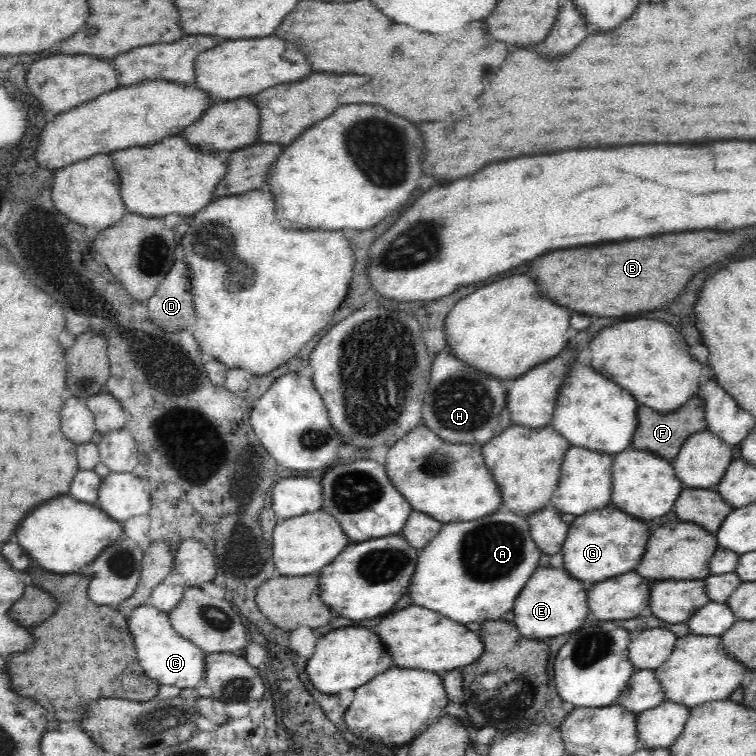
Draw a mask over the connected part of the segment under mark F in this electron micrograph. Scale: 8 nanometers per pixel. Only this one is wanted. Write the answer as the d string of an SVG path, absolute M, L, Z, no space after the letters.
M698 396L690 398L686 404L682 404L680 408L669 413L659 413L657 410L640 406L636 417L638 417L638 426L634 432L631 448L649 451L668 462L672 462L676 458L682 444L690 435L707 430L704 404Z

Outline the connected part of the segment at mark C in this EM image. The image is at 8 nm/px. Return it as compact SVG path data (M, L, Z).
M142 604L130 612L126 625L128 625L128 631L132 633L138 664L148 677L159 685L167 684L181 689L201 686L206 678L204 653L190 640L184 639L174 631L169 615L160 612L152 604Z

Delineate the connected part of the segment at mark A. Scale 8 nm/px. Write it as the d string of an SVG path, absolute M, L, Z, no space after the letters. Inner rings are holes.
M501 509L468 522L442 523L442 528L432 542L428 542L418 552L418 566L410 580L407 594L412 599L412 605L430 608L463 625L497 621L503 618L505 612L512 611L518 592L539 568L541 554L542 551L530 534L529 522L514 511Z

